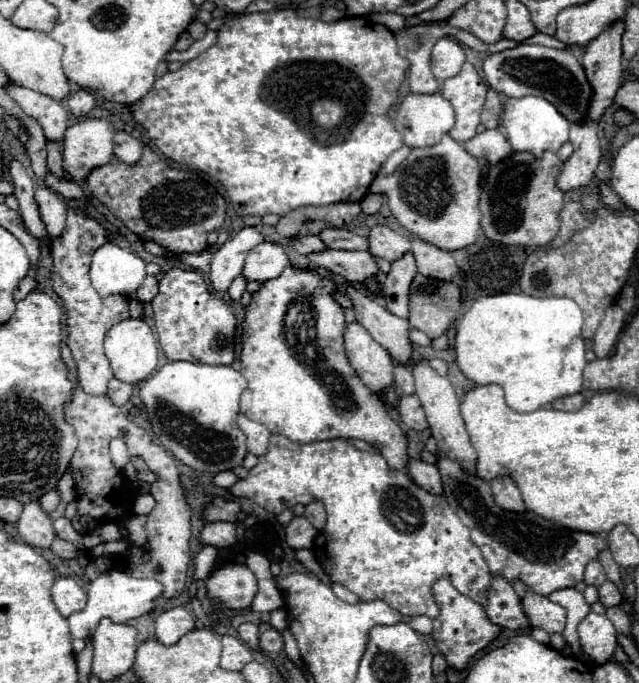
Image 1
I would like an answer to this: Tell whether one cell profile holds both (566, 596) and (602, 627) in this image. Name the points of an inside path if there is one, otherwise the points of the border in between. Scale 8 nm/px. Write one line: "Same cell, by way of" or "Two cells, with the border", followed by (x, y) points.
Two cells, with the border (580, 652), (581, 646), (577, 629), (580, 622), (591, 611)

